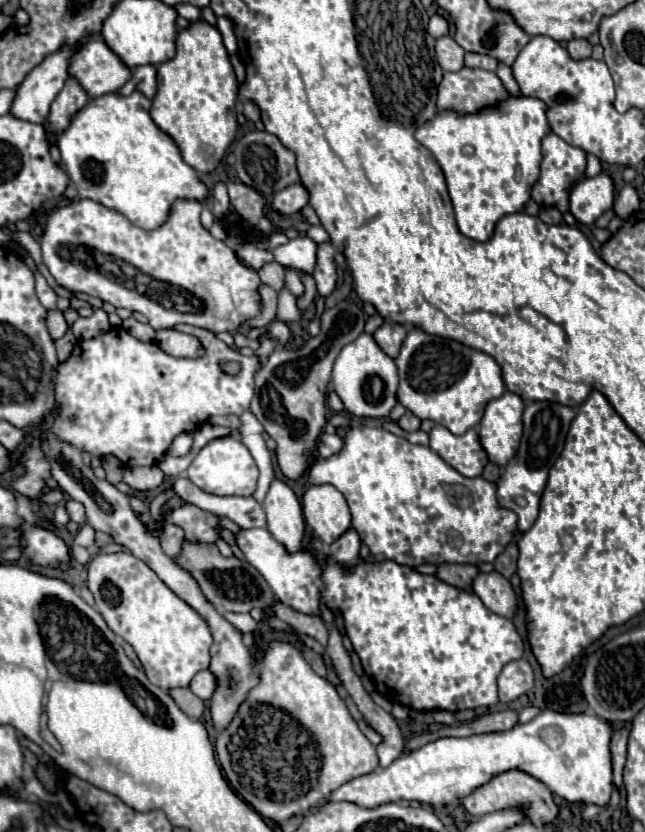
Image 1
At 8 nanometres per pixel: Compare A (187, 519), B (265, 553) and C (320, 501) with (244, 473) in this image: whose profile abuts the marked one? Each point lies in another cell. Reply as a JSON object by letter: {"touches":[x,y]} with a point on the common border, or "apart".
{"A":"apart","B":"apart","C":"apart"}

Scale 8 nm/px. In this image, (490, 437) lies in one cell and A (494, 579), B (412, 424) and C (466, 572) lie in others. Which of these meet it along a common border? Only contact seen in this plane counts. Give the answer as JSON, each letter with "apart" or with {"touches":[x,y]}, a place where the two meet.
{"A":"apart","B":"apart","C":"apart"}

